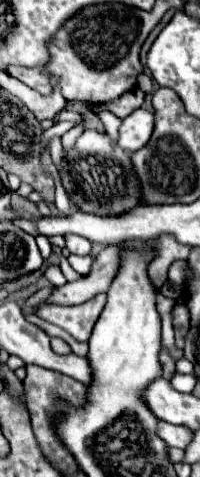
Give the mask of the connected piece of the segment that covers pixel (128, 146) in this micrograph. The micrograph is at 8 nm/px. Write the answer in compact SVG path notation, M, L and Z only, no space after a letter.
M136 109L120 125L120 147L128 153L142 149L154 129L154 113L146 109Z

